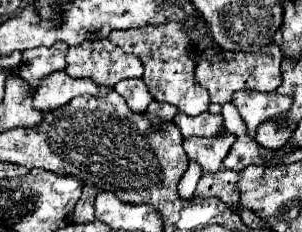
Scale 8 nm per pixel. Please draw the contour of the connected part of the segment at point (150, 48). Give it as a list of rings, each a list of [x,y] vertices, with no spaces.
[[[167,20],[165,24],[151,24],[135,30],[113,30],[109,40],[123,52],[131,52],[143,62],[143,82],[155,100],[173,104],[179,112],[189,116],[197,116],[207,110],[209,92],[205,92],[205,88],[201,88],[195,80],[195,62],[187,54],[189,32],[185,32],[185,24],[181,24],[181,20]]]

